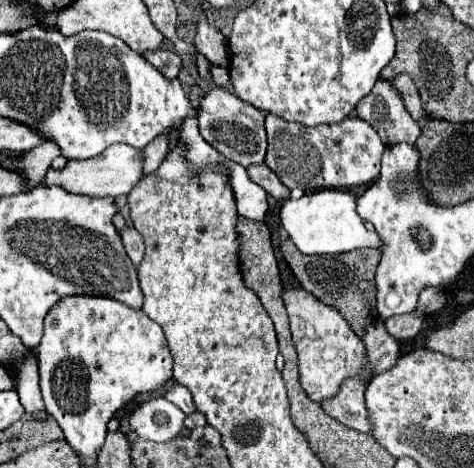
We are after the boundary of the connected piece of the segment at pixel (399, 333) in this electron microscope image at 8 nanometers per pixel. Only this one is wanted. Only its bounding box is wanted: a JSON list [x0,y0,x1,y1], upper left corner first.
[385,312,423,340]

